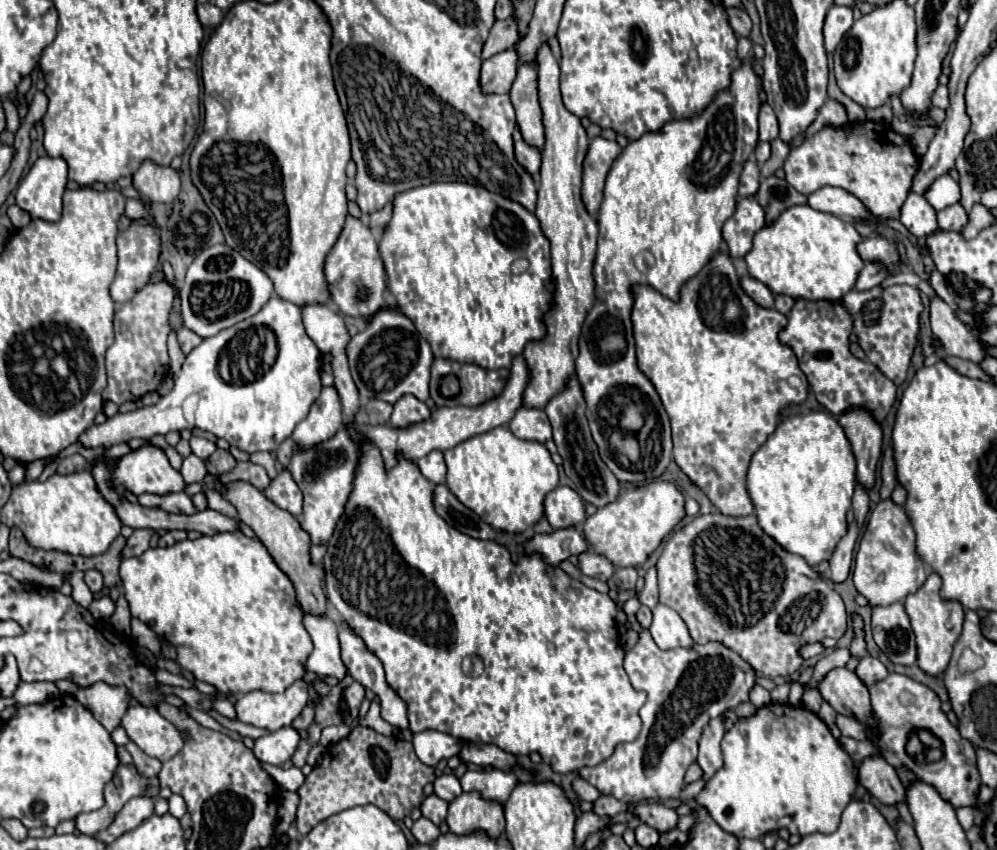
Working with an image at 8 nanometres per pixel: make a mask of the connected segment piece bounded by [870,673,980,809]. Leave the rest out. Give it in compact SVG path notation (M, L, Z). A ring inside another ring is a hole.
M898 675L896 679L880 681L872 687L870 695L872 705L872 717L876 719L878 733L872 737L872 741L878 745L880 755L896 769L902 785L908 789L914 781L924 781L932 785L944 801L948 801L954 809L958 807L976 807L978 789L980 789L980 773L976 767L976 749L970 741L962 739L958 733L958 727L954 727L946 715L940 711L940 699L932 689L926 685L906 677ZM914 729L926 729L930 731L940 743L944 757L936 763L918 763L914 757L906 753L908 733Z

